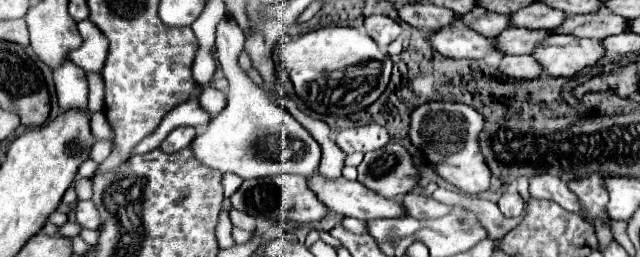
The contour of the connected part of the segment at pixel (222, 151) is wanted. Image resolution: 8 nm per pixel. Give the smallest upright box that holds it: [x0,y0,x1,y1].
[192,16,320,180]

